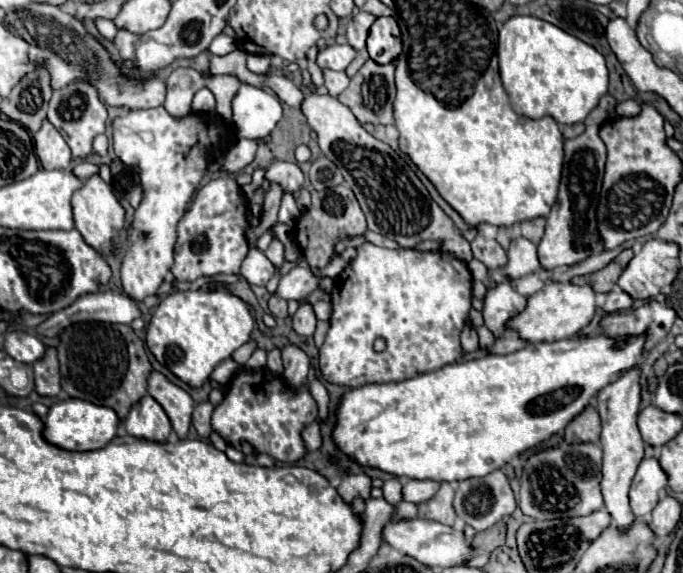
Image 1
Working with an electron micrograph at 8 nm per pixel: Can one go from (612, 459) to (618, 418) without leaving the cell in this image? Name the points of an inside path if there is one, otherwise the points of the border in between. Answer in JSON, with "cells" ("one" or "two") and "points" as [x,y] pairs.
{"cells":"one","points":[[623,439]]}

